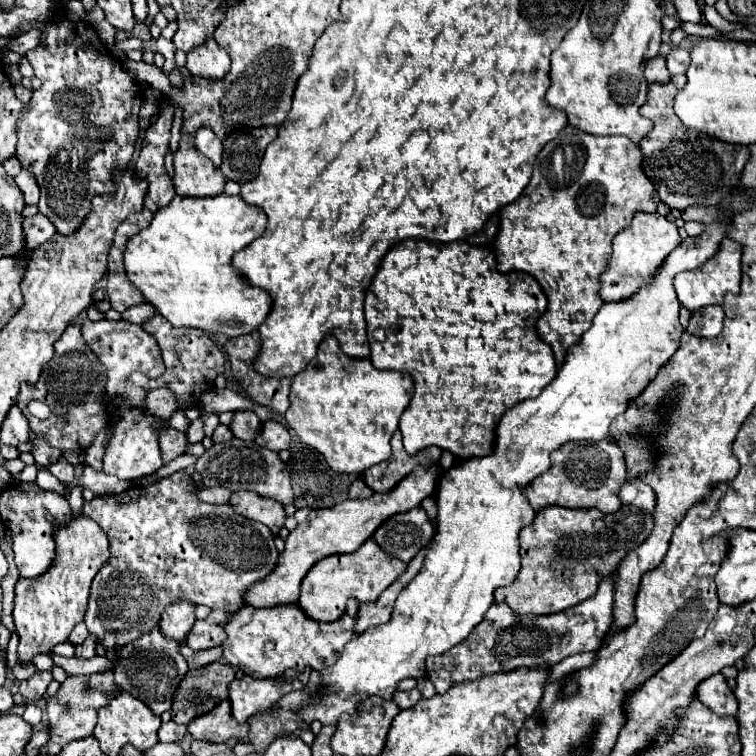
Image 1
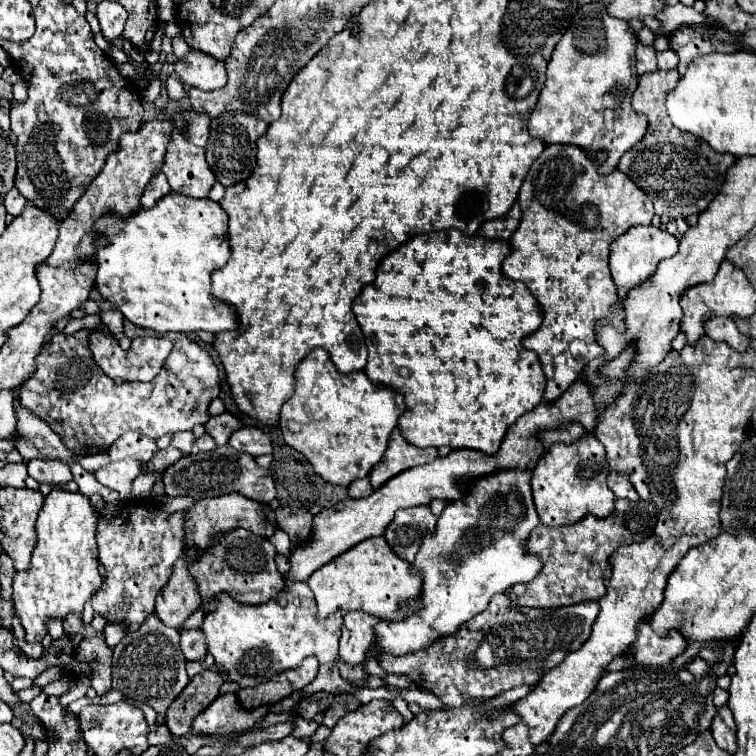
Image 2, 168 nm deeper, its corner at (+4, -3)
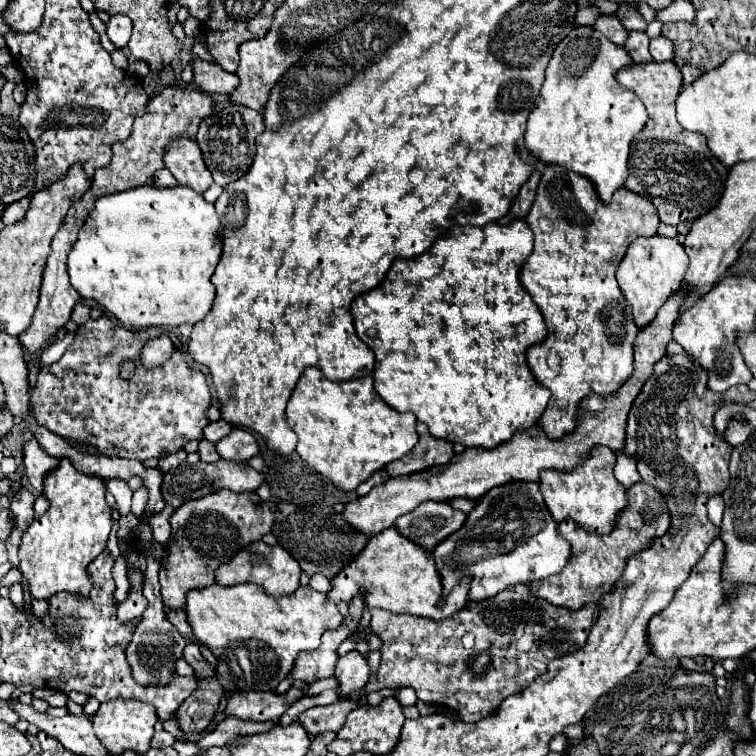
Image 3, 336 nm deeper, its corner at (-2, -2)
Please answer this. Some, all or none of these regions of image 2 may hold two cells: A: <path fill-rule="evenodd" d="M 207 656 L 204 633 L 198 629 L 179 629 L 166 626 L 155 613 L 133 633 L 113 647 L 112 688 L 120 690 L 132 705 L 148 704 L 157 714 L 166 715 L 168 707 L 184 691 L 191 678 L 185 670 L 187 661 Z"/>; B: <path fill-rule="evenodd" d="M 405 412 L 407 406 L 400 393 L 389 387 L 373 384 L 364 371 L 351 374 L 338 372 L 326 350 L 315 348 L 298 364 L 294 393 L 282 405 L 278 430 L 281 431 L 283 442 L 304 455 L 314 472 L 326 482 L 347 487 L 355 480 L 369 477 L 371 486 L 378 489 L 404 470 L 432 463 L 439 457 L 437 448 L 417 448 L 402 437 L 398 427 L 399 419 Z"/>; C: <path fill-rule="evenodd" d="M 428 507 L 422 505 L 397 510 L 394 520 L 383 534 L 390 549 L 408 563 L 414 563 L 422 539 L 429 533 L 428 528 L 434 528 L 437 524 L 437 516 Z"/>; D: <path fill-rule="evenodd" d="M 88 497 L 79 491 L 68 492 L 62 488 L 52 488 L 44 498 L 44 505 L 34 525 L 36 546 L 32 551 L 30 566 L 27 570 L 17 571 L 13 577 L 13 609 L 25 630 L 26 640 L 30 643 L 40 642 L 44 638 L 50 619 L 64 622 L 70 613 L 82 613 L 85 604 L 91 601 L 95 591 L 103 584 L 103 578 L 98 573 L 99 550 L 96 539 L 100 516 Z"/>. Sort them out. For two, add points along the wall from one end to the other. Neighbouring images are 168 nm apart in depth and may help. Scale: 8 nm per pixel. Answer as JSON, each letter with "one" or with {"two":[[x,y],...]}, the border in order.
{"A":{"two":[[181,629],[178,643],[187,660]]},"B":{"two":[[397,428],[389,435],[383,456],[371,468],[369,476]]},"C":"one","D":"one"}

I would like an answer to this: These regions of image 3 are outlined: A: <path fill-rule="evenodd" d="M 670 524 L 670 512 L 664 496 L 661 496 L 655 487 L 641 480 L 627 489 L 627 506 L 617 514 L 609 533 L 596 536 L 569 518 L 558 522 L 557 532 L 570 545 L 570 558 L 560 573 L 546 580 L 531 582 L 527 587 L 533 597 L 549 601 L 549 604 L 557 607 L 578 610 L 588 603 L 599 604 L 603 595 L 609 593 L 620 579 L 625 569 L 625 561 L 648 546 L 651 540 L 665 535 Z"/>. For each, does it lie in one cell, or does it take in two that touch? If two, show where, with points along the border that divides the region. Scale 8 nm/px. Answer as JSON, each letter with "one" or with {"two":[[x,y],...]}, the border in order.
{"A":"one"}

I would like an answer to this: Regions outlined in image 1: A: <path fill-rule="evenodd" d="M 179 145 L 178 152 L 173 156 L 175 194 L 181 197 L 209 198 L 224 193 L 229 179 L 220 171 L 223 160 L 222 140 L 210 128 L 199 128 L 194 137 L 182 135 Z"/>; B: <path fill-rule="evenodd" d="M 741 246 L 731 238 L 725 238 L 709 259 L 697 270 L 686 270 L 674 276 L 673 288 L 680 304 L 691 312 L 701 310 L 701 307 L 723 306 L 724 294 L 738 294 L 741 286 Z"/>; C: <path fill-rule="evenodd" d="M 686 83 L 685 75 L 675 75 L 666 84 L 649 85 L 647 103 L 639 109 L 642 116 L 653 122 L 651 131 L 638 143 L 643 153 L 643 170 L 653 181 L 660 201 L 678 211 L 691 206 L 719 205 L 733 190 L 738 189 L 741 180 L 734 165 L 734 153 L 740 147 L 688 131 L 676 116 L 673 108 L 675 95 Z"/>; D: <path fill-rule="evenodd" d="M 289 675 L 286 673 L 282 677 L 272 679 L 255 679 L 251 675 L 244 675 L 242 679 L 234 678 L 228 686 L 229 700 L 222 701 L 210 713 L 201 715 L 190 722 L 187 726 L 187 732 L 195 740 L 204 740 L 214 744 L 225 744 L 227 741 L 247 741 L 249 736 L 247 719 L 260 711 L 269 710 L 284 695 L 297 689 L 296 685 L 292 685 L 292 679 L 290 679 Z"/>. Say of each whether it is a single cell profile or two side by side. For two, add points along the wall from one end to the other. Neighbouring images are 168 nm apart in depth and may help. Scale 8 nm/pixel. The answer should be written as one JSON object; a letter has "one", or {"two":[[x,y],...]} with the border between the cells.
{"A":{"two":[[194,137],[196,147],[219,168]]},"B":"one","C":"one","D":{"two":[[229,700],[231,716],[237,722],[246,723]]}}

